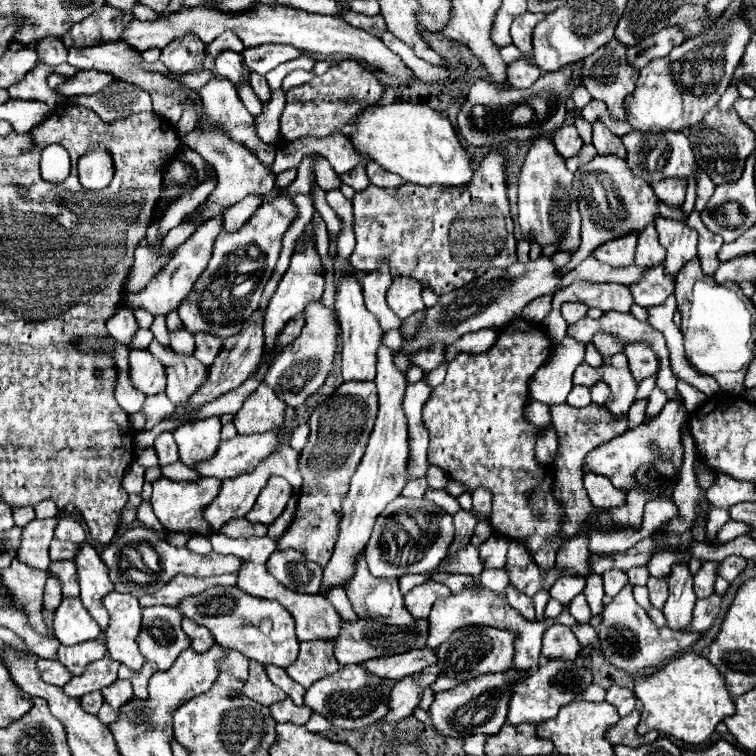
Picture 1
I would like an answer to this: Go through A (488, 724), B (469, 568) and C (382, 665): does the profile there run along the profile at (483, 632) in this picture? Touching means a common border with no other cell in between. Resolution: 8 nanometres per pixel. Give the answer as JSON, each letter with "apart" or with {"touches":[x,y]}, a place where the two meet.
{"A":{"touches":[487,674]},"B":"apart","C":{"touches":[437,656]}}

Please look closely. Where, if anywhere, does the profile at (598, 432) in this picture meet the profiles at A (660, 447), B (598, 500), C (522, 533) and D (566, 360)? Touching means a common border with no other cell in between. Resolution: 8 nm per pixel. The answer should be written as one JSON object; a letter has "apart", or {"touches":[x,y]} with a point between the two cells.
{"A":{"touches":[599,445]},"B":{"touches":[586,491]},"C":{"touches":[558,502]},"D":{"touches":[557,403]}}

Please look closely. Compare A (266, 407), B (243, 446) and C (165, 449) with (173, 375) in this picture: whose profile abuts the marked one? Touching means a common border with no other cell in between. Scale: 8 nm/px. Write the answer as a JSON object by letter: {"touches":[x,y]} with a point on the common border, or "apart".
{"A":"apart","B":"apart","C":"apart"}

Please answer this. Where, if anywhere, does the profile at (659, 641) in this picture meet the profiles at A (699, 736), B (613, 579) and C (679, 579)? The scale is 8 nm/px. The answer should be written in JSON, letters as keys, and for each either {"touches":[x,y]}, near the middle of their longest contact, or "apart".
{"A":{"touches":[671,659]},"B":{"touches":[617,593]},"C":{"touches":[672,629]}}

